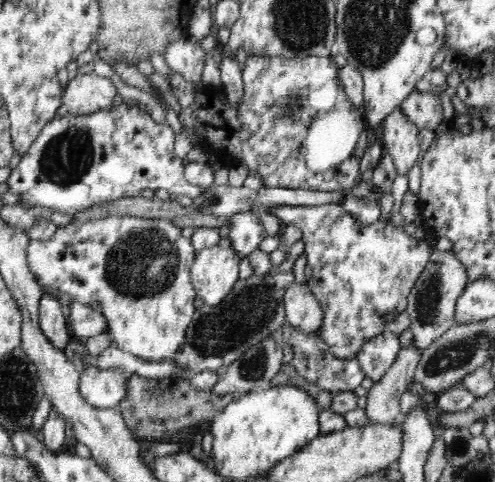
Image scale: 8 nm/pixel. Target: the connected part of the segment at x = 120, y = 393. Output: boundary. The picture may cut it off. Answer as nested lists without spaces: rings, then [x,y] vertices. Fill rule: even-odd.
[[[91,364],[86,369],[80,370],[80,394],[92,406],[100,409],[118,408],[119,402],[124,400],[126,396],[127,380],[124,371],[112,367],[111,369],[98,369],[97,366]]]

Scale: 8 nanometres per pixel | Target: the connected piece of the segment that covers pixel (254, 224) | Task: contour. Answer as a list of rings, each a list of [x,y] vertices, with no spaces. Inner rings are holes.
[[[240,212],[230,217],[230,241],[232,249],[242,259],[248,258],[255,250],[259,250],[261,243],[267,239],[267,233],[256,212]]]

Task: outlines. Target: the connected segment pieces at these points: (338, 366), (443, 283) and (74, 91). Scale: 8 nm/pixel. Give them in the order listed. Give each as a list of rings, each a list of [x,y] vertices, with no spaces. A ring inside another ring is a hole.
[[[284,320],[281,329],[285,342],[292,345],[292,349],[294,349],[291,365],[302,378],[316,384],[322,390],[332,393],[354,391],[366,377],[356,359],[341,359],[331,354],[329,347],[319,334],[304,333],[299,328],[290,325],[287,320]]]
[[[433,250],[430,262],[407,296],[407,313],[411,319],[410,328],[414,336],[413,341],[421,354],[436,338],[457,324],[455,319],[457,298],[462,294],[468,281],[464,267],[456,261],[456,258],[453,258],[451,251]]]
[[[78,74],[69,80],[62,99],[69,114],[84,116],[111,106],[116,93],[116,87],[107,77]]]

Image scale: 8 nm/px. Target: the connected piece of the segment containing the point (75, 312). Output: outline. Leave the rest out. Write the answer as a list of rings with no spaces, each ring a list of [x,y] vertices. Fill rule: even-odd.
[[[71,301],[70,305],[70,325],[73,335],[80,338],[92,338],[102,333],[108,332],[109,324],[102,313],[88,305],[82,305],[76,301]]]

